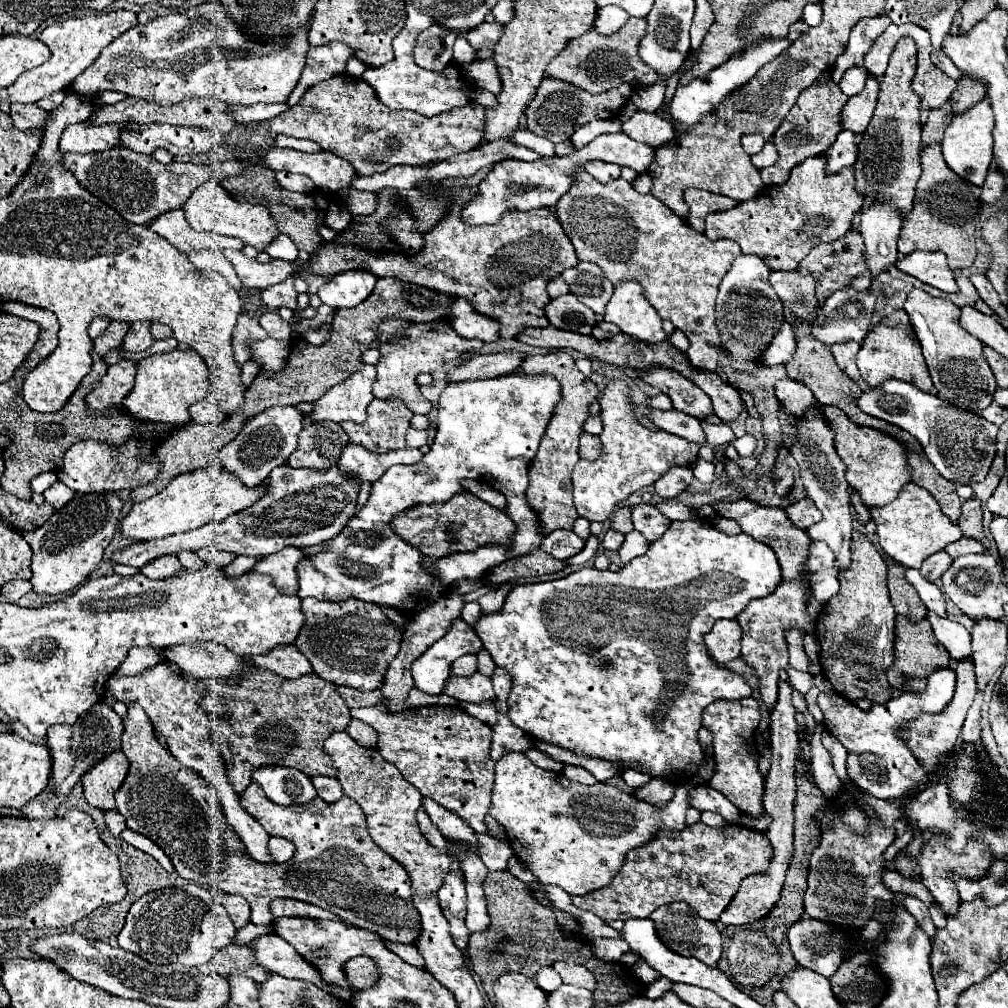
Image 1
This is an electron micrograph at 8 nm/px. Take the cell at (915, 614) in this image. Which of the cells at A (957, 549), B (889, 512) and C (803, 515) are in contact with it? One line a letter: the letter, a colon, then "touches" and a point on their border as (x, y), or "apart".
A: apart
B: touches (898, 562)
C: apart

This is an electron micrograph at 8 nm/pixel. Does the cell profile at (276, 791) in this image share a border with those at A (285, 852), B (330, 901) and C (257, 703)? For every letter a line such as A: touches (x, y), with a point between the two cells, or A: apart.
A: apart
B: touches (278, 803)
C: touches (281, 765)

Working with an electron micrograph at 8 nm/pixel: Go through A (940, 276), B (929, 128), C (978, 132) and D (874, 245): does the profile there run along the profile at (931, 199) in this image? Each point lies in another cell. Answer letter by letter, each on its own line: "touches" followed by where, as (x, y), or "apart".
A: touches (929, 251)
B: touches (931, 143)
C: touches (954, 171)
D: touches (899, 236)

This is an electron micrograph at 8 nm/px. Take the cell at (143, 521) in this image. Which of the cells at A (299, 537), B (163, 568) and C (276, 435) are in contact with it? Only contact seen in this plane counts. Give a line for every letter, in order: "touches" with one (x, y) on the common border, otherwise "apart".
A: touches (245, 507)
B: apart
C: touches (241, 480)

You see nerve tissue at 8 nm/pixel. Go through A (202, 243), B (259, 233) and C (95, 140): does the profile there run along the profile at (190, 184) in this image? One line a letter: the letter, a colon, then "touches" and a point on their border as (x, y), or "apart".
A: touches (164, 213)
B: touches (197, 187)
C: touches (91, 152)

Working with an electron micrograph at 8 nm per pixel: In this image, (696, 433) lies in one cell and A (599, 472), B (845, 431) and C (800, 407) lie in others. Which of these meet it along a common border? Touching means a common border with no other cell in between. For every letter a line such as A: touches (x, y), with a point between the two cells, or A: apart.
A: touches (678, 436)
B: apart
C: apart

